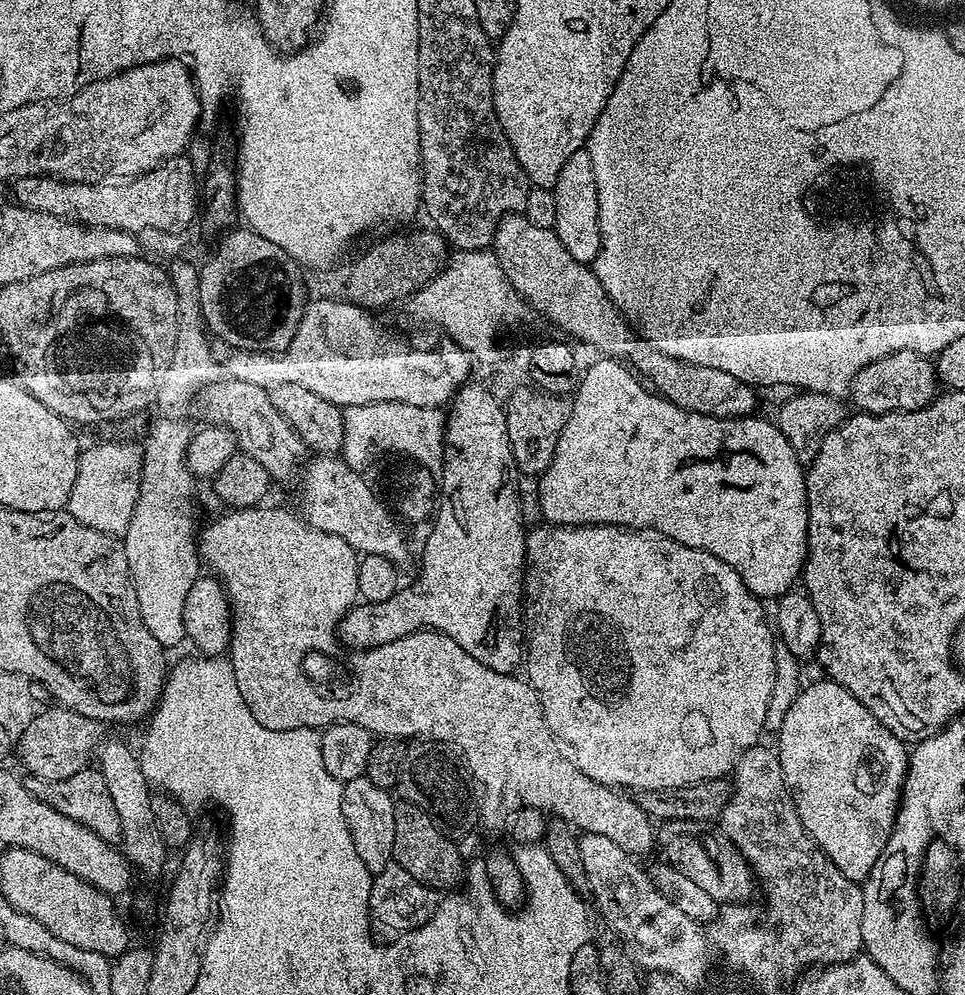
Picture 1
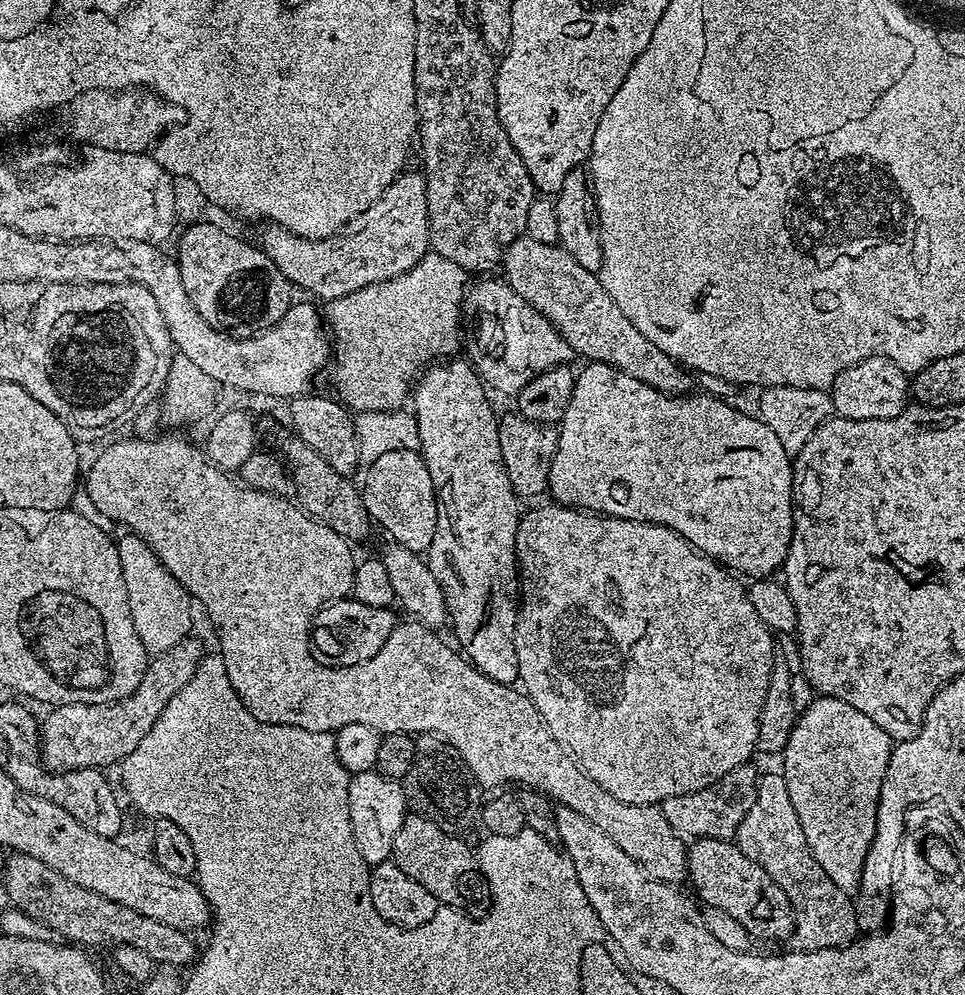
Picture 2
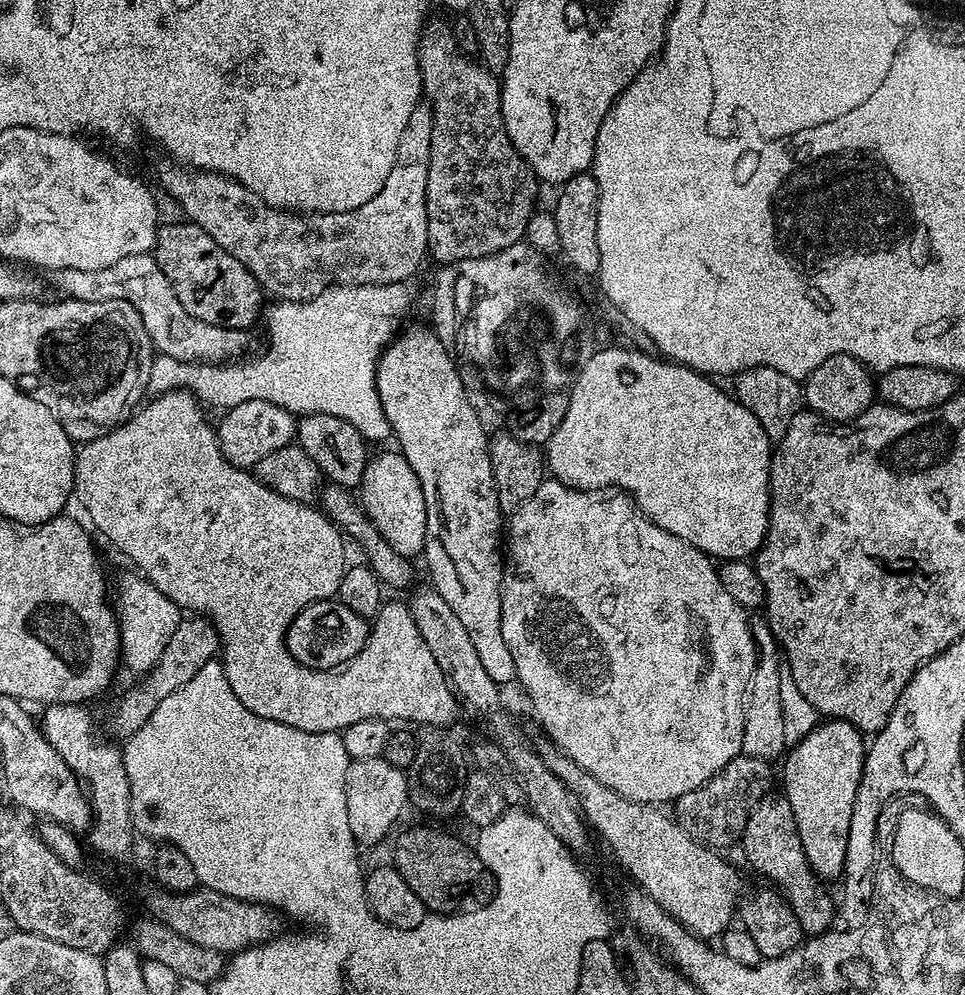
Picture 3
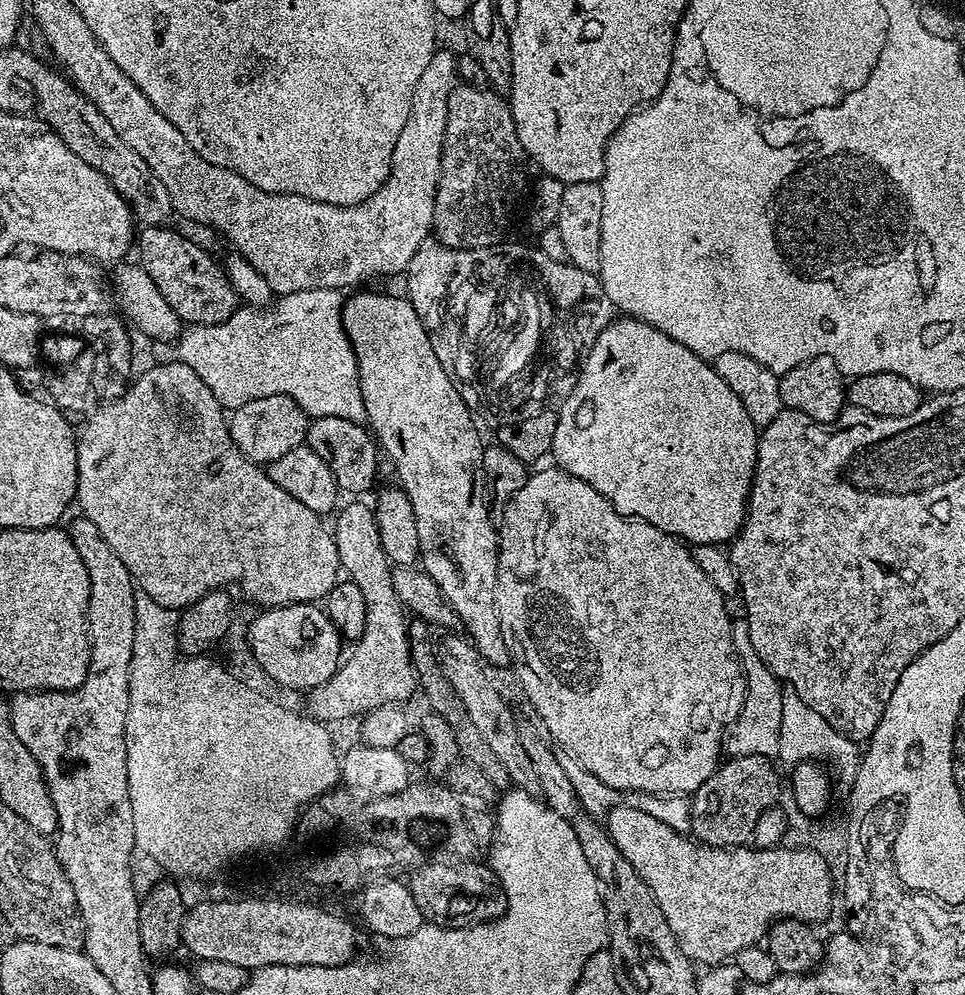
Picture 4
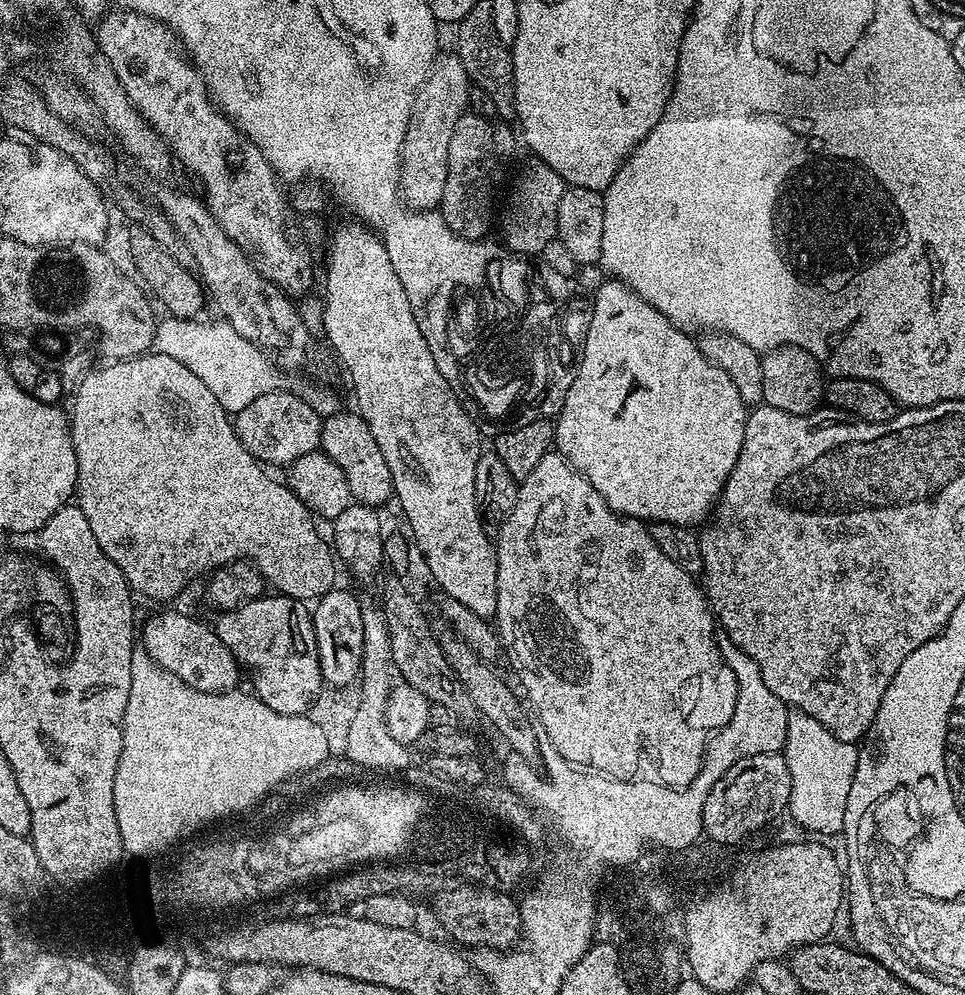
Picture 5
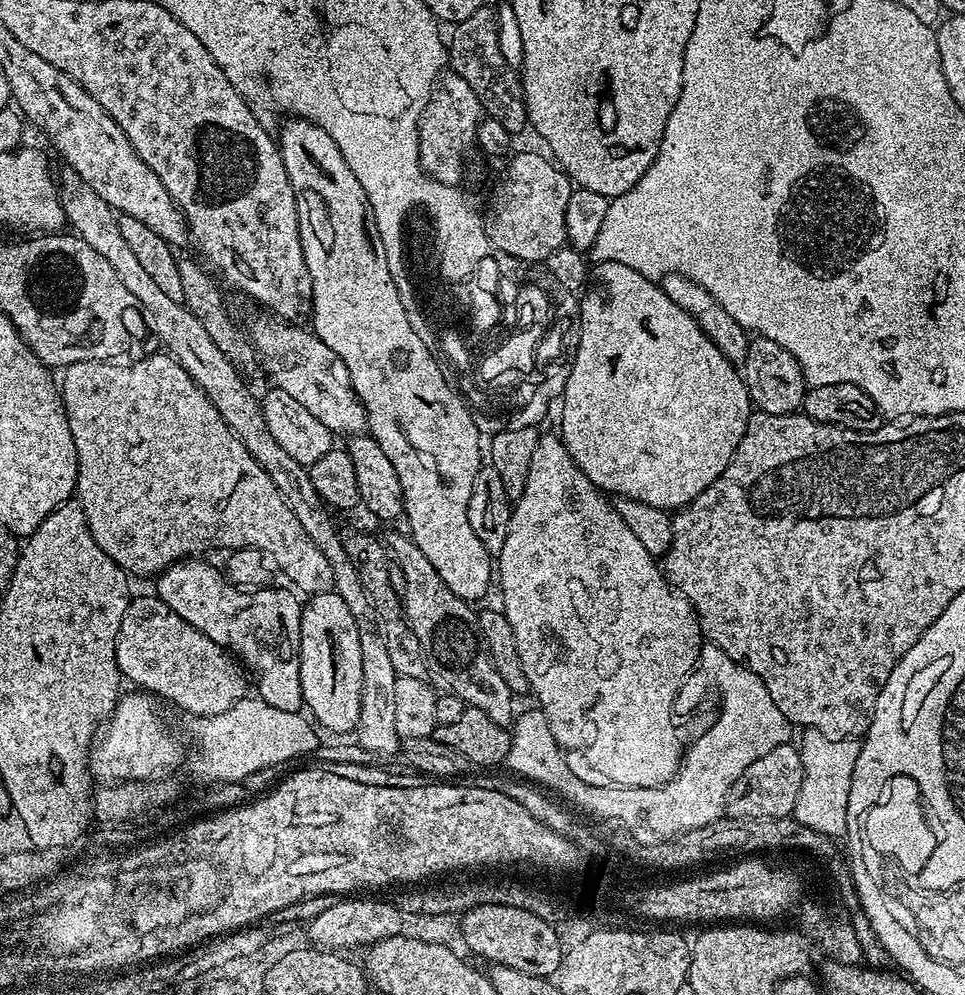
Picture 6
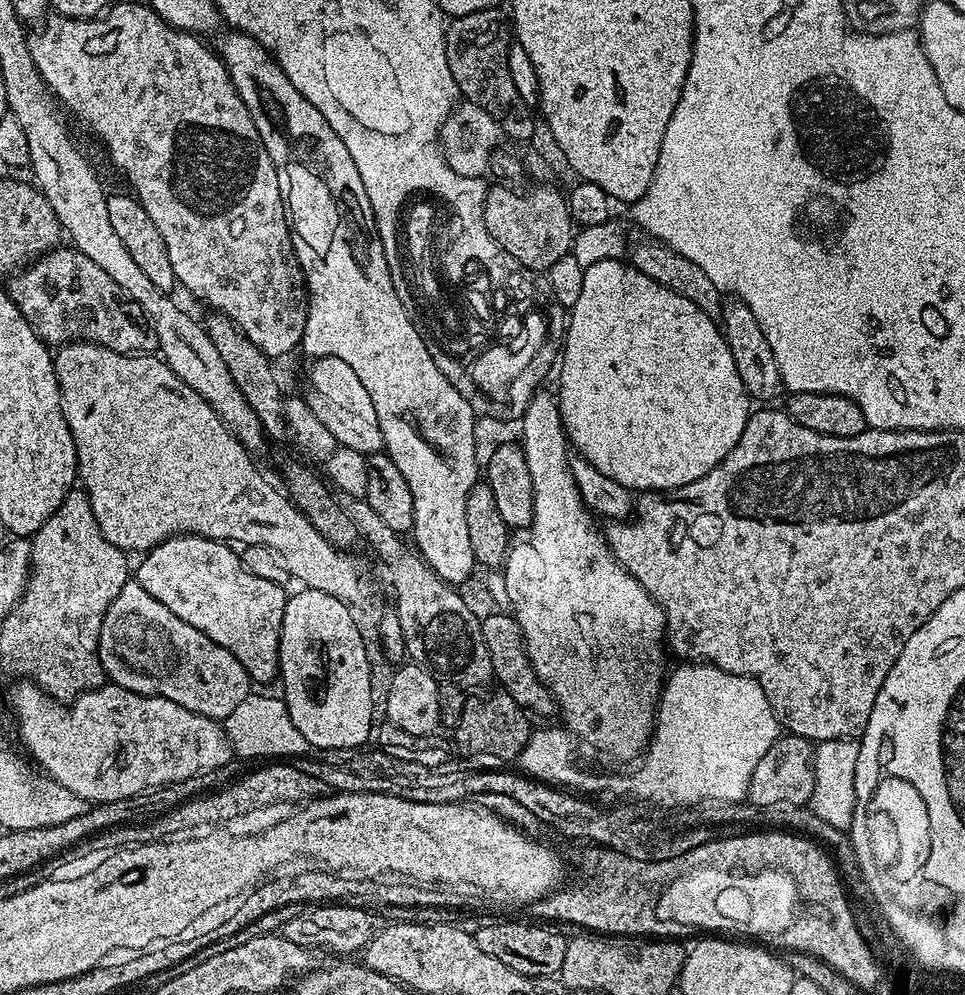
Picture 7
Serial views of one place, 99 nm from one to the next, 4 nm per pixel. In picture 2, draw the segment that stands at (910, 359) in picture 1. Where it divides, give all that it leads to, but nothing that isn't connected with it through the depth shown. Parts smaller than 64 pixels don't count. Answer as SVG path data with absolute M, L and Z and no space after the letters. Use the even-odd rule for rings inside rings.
M867 356L857 364L842 369L830 389L832 411L848 420L873 420L896 416L906 407L910 396L910 380L896 363L885 356Z

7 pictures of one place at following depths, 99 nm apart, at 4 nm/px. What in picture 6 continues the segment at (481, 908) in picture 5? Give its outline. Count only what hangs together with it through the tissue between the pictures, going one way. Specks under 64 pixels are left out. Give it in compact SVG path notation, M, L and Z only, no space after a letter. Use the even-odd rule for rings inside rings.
M479 904L469 908L467 912L459 917L459 920L460 936L464 939L465 946L474 955L489 960L489 965L518 970L527 976L555 977L560 959L565 954L565 949L560 948L562 937L559 936L552 925L535 916L530 910L522 910L518 906L510 906L509 904Z

